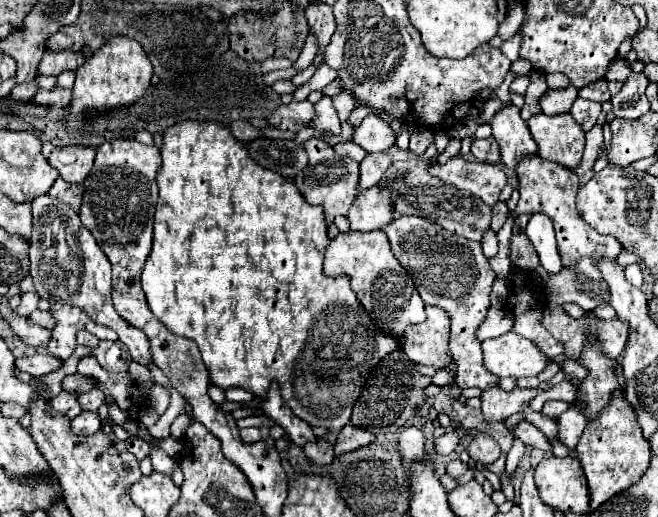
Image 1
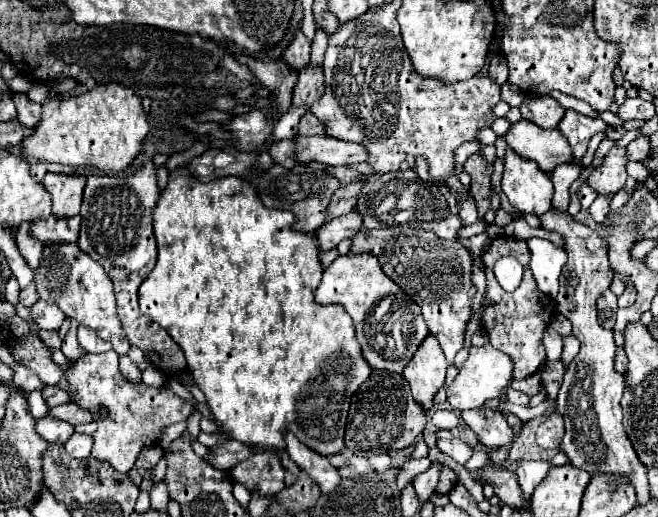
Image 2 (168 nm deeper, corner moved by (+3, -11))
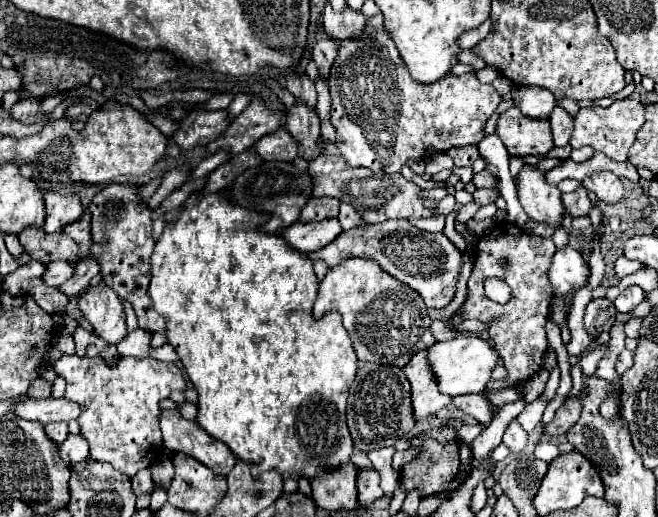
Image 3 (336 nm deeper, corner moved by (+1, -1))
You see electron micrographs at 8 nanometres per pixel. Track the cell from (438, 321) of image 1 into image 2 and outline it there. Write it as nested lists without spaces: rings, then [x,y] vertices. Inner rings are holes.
[[[429,335],[403,371],[403,377],[411,387],[413,399],[425,411],[431,411],[435,407],[435,395],[445,385],[445,371],[447,361],[439,347],[439,341]]]

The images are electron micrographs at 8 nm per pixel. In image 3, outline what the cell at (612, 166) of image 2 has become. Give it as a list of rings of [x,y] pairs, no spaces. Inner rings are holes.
[[[611,171],[591,173],[583,181],[583,185],[589,191],[593,191],[599,197],[599,201],[603,201],[603,203],[617,203],[623,197],[623,191],[625,191],[623,181],[615,173],[611,173]]]

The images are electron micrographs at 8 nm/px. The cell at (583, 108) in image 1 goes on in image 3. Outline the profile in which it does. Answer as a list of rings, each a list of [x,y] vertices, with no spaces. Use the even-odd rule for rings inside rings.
[[[555,107],[551,117],[549,117],[551,129],[553,129],[553,143],[557,147],[561,145],[569,145],[571,133],[573,133],[573,117],[563,109],[563,107]]]

